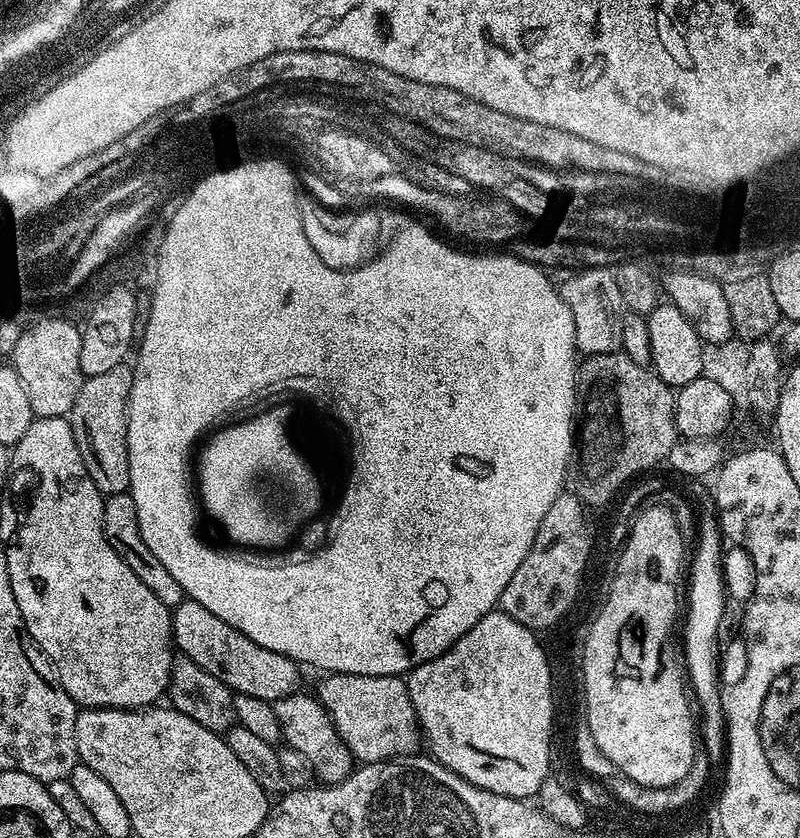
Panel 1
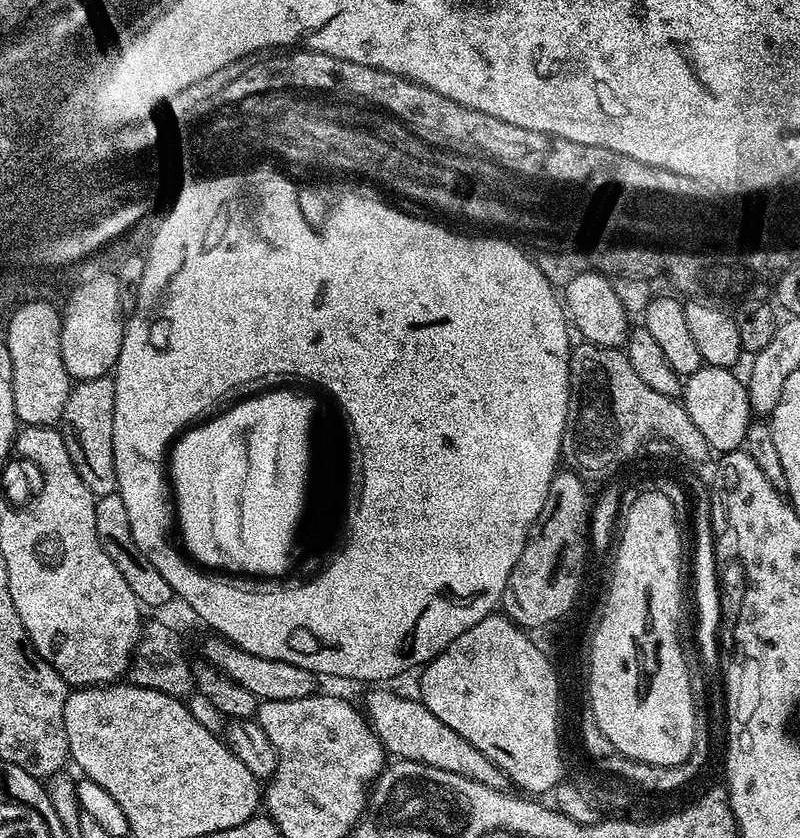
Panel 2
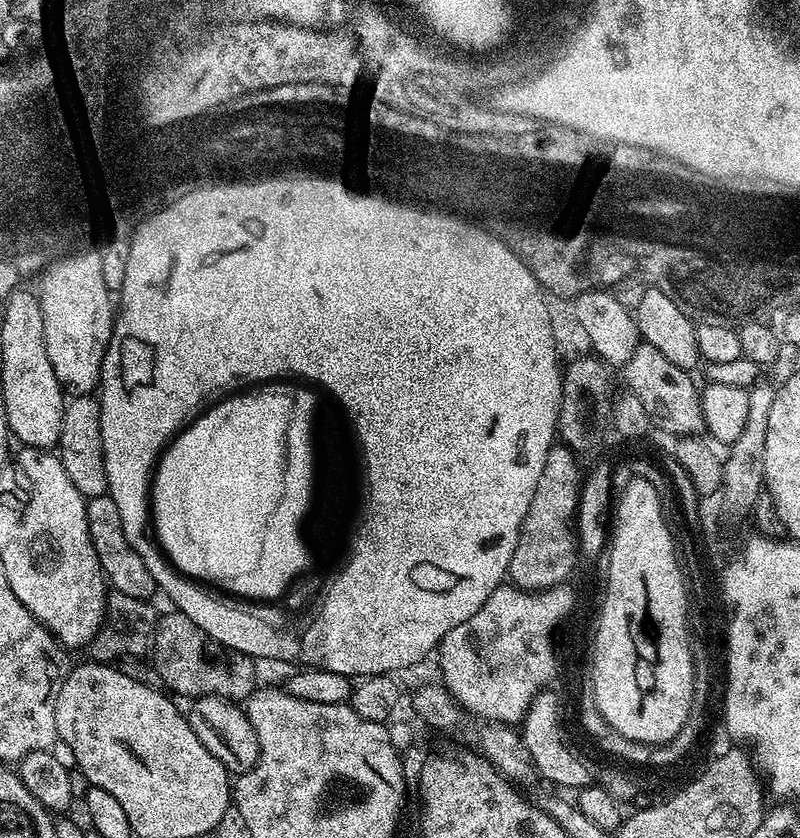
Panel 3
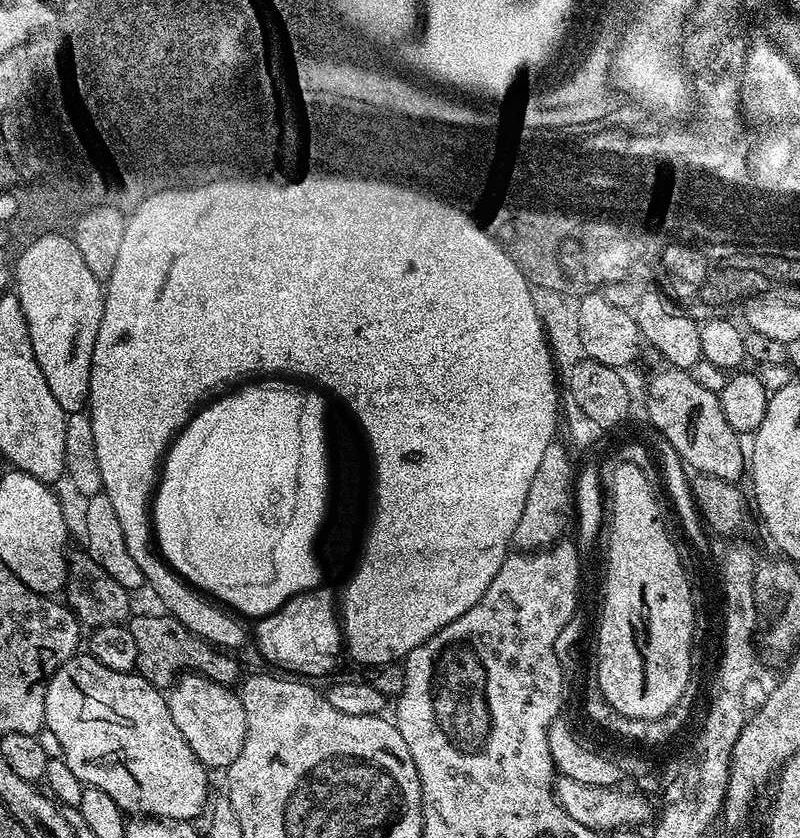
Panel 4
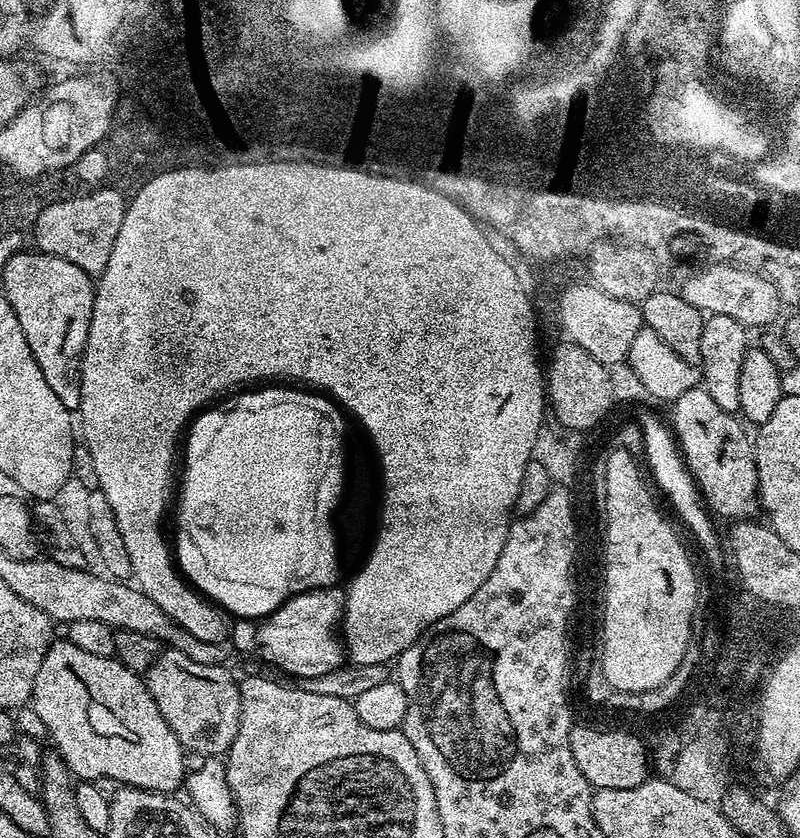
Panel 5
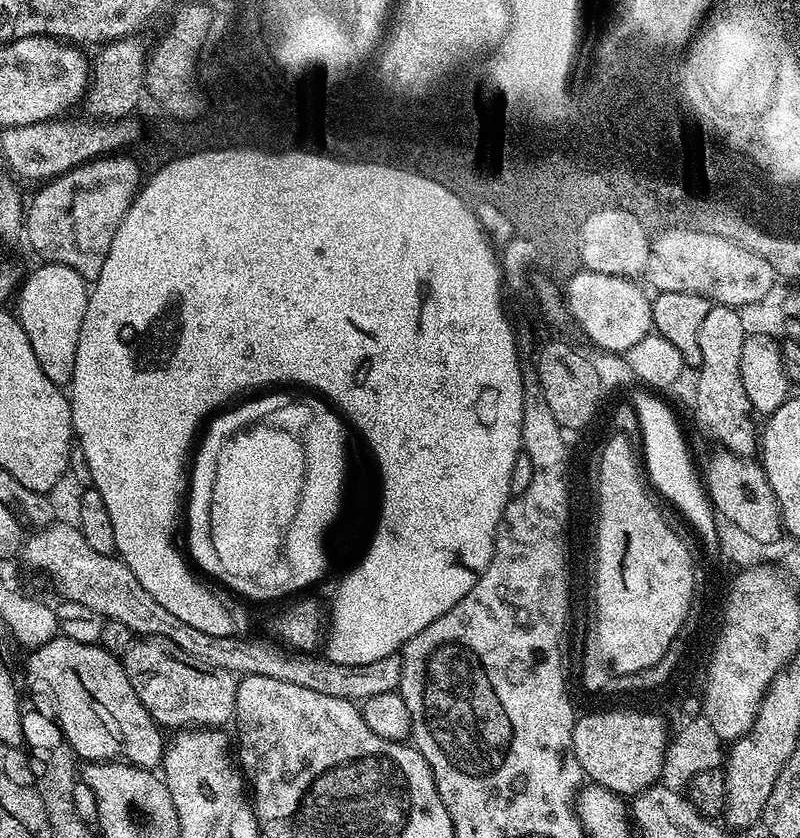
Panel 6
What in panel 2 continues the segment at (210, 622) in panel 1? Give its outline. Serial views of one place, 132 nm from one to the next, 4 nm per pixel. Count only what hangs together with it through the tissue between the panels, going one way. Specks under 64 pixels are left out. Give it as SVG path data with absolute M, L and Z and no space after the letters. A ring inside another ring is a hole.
M208 634L200 644L200 652L204 655L203 659L213 668L238 682L238 686L246 686L246 690L250 690L250 694L254 694L257 701L290 702L290 698L317 695L317 673L306 670L301 664L294 662L282 662L274 658L258 658L254 654L246 654L246 650L230 643L225 636Z

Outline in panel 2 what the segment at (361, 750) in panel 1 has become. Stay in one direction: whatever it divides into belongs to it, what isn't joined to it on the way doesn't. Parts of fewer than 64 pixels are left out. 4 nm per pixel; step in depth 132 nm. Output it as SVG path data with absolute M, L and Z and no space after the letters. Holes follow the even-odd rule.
M376 686L372 693L362 703L363 711L368 717L374 734L380 739L385 753L396 760L422 762L426 766L438 766L438 770L450 770L450 774L462 774L462 778L470 778L472 782L482 782L484 786L499 788L509 787L510 781L506 773L482 750L470 746L462 734L454 734L446 722L441 722L430 714L430 710L418 698L412 700L408 696L399 696L391 692L388 686Z

